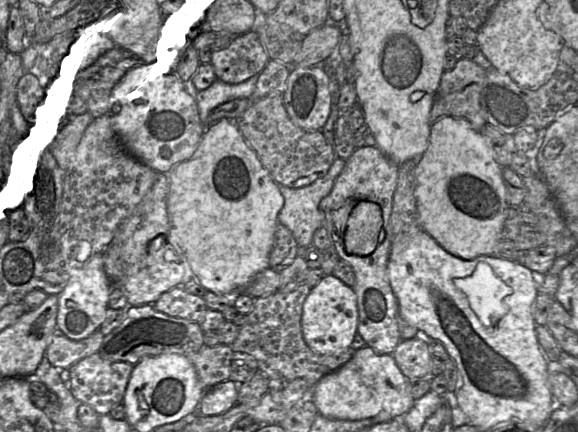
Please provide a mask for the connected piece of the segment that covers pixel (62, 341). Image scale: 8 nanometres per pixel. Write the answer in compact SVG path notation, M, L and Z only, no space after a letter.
M54 329L46 346L45 356L57 368L68 368L74 362L98 353L103 343L104 334L100 329L88 337L74 340L59 329Z

